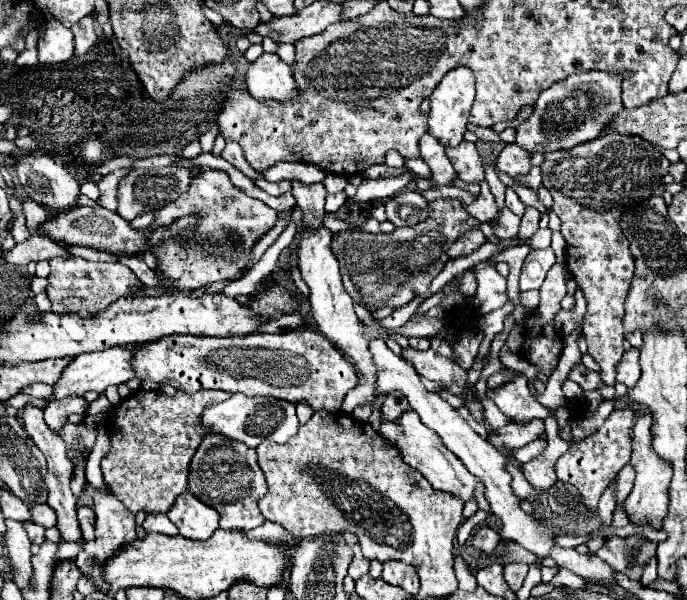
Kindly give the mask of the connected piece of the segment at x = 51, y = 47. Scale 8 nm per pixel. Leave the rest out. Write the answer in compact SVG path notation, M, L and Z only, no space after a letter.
M47 19L43 37L39 39L39 63L55 65L71 59L75 49L71 29L63 27L57 19Z

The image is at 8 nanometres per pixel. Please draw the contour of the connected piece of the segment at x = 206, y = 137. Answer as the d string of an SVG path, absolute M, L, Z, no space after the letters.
M214 125L210 130L201 135L200 142L203 152L210 152L216 137L220 134L219 126Z

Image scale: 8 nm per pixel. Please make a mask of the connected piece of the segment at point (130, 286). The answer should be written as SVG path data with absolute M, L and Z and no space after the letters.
M51 259L51 275L47 295L53 303L55 313L79 313L85 319L103 311L117 297L133 297L139 295L135 289L139 279L133 275L129 267L121 263L93 263L87 259Z

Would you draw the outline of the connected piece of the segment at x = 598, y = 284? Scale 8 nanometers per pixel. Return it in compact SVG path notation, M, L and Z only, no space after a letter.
M617 133L581 143L571 151L545 153L545 163L541 165L543 185L553 195L551 209L559 215L561 235L567 241L565 263L589 305L581 323L589 347L587 353L601 365L601 379L605 385L615 383L615 367L625 351L623 315L633 279L629 243L619 229L623 203L637 203L653 193L663 193L661 177L667 175L669 165L659 147L653 147L641 137Z

